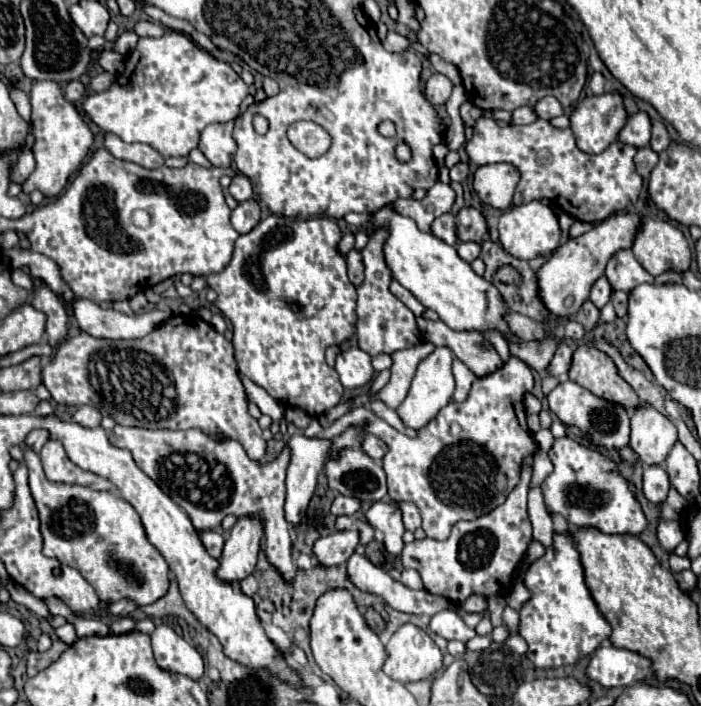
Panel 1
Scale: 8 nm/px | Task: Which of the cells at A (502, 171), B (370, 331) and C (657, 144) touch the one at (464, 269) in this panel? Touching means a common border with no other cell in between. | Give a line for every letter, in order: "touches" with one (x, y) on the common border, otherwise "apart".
A: apart
B: touches (383, 251)
C: apart

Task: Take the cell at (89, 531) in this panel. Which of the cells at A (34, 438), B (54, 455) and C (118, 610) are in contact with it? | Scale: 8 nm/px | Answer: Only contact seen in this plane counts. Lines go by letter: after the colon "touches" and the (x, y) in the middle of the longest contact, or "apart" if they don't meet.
A: touches (30, 448)
B: touches (66, 482)
C: touches (124, 598)

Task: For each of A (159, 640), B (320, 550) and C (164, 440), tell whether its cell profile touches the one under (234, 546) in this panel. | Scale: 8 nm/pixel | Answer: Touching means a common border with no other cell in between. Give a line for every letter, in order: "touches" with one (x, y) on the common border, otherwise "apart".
A: apart
B: apart
C: touches (262, 521)

